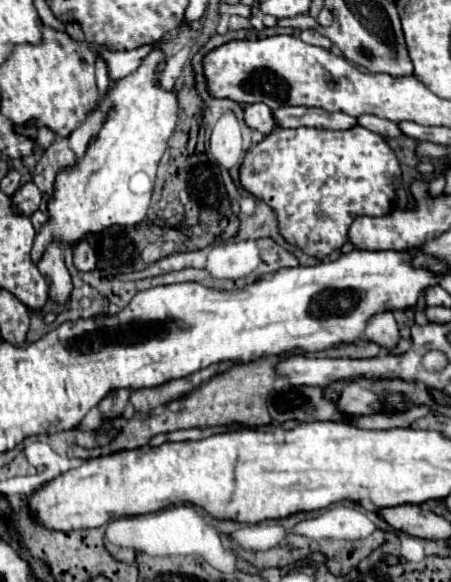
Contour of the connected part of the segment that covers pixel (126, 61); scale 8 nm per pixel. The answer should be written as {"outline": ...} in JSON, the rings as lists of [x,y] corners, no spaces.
{"outline":[[[152,45],[138,47],[138,49],[132,49],[132,51],[106,51],[102,47],[96,47],[96,53],[108,63],[110,79],[118,81],[118,79],[130,75],[140,65],[140,61],[148,55],[150,49],[152,49]]]}

